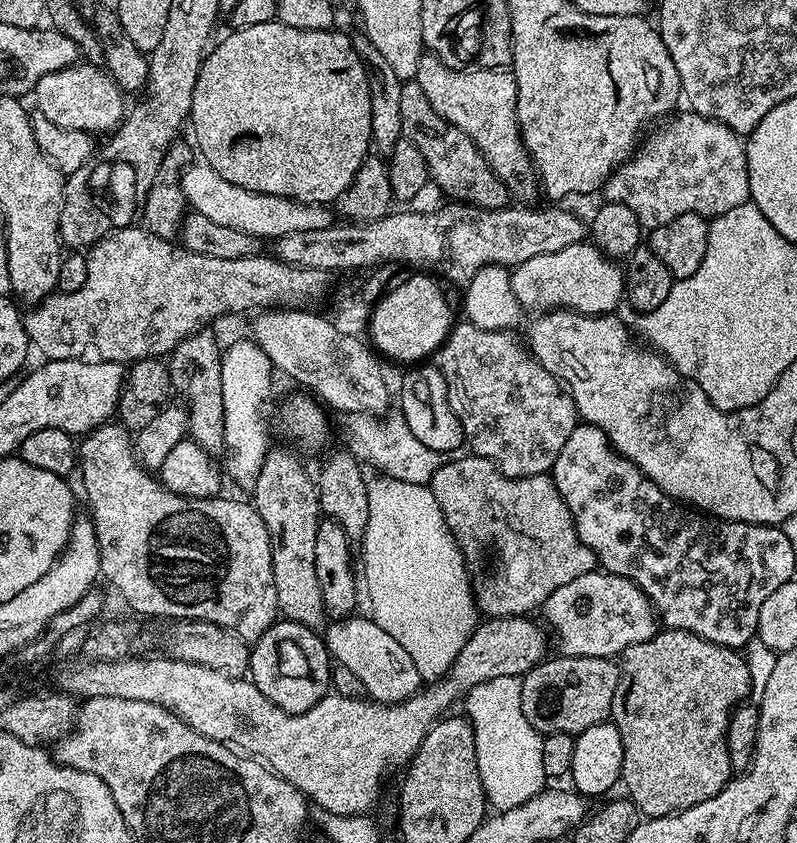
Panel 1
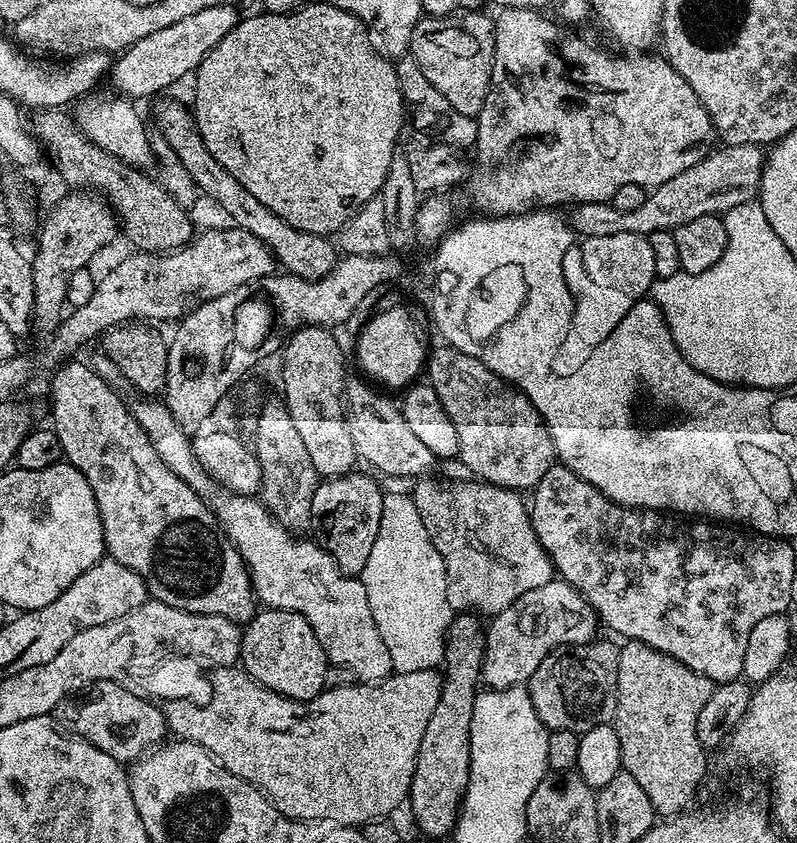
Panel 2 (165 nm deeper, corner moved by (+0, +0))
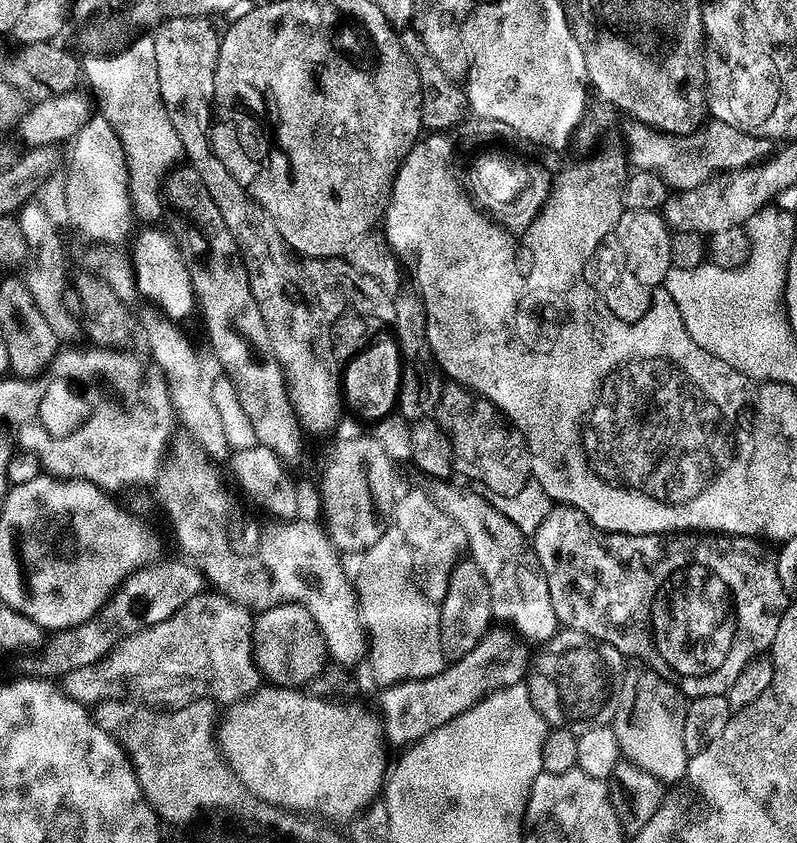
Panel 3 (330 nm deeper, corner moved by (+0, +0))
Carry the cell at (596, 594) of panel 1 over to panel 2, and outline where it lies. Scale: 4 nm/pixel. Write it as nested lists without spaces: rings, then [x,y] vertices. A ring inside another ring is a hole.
[[[559,578],[546,582],[546,586],[537,586],[534,590],[522,594],[522,598],[518,598],[510,606],[506,606],[506,610],[491,617],[484,634],[486,650],[484,664],[480,668],[483,683],[492,690],[513,688],[519,684],[527,685],[534,670],[542,666],[542,658],[546,658],[546,654],[550,654],[555,648],[566,648],[569,644],[592,643],[597,635],[596,628],[598,629],[596,611],[588,605],[586,598],[577,588]]]

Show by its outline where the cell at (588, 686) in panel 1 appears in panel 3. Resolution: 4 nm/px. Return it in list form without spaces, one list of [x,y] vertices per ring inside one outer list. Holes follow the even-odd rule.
[[[572,628],[557,631],[556,635],[543,641],[539,648],[540,653],[537,656],[535,653],[528,665],[526,683],[530,702],[534,702],[534,710],[538,710],[545,724],[552,728],[571,728],[577,734],[594,726],[611,725],[616,713],[616,694],[620,687],[620,678],[626,671],[625,657],[621,656],[617,648],[602,644]]]

